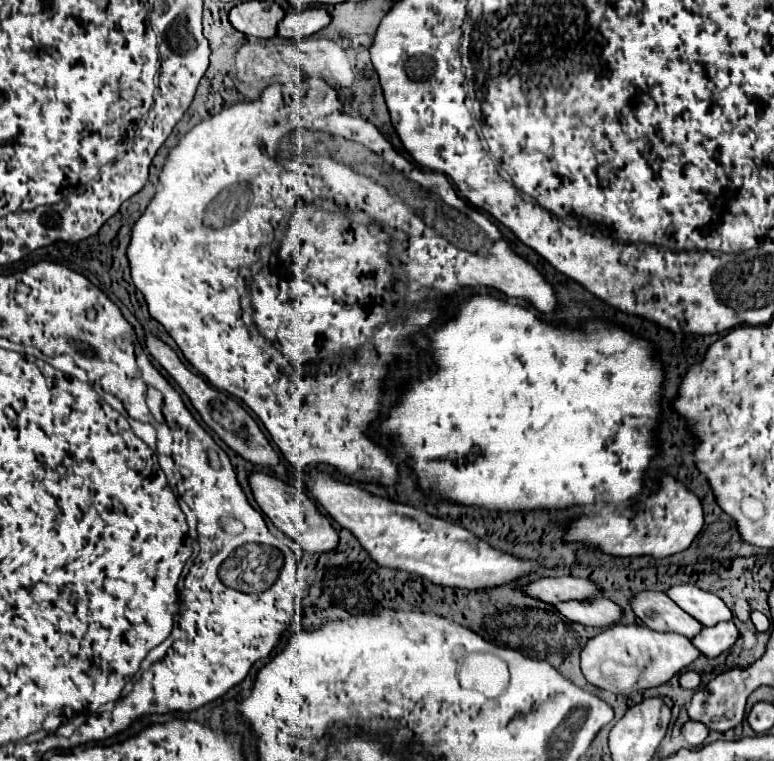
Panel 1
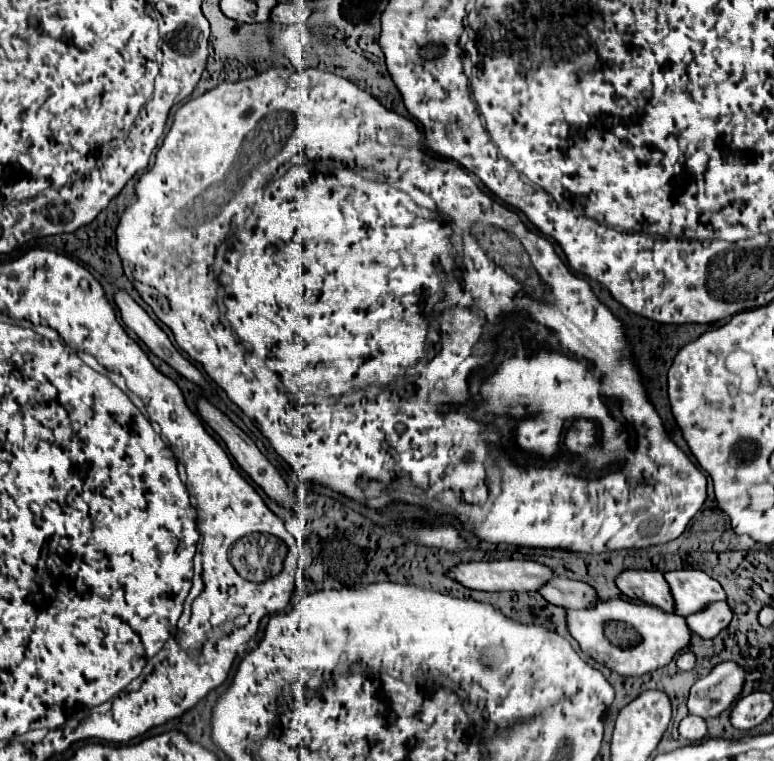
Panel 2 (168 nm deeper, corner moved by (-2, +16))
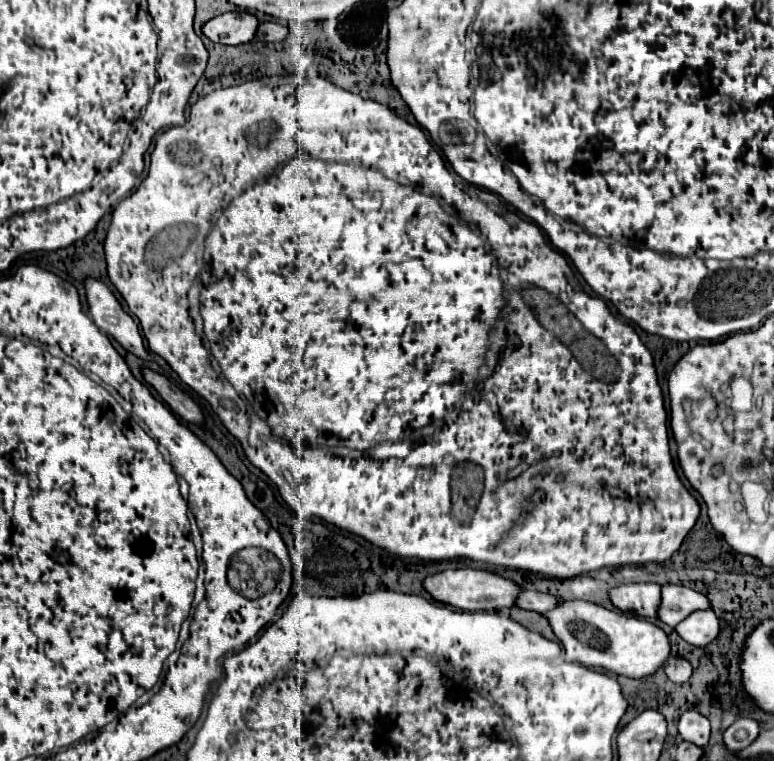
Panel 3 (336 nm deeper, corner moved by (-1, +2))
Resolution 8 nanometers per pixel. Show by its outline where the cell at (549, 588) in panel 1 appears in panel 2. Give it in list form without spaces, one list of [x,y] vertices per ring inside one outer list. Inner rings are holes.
[[[495,560],[495,562],[467,562],[467,564],[459,564],[457,568],[453,568],[449,572],[449,576],[455,578],[457,582],[461,582],[467,588],[473,588],[473,590],[487,590],[487,592],[497,592],[497,590],[535,592],[535,590],[543,588],[555,576],[555,572],[549,566],[539,564],[535,560]]]

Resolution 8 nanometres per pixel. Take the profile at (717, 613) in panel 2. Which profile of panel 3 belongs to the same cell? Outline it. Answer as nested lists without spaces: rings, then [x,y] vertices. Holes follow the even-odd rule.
[[[696,610],[676,626],[676,632],[688,644],[702,648],[718,636],[720,624],[712,610]]]

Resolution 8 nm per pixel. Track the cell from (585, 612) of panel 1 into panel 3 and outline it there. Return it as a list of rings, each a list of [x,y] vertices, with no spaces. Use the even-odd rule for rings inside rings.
[[[522,590],[516,598],[516,606],[524,608],[524,610],[532,610],[532,612],[548,612],[552,610],[552,606],[556,606],[558,598],[544,594],[544,592],[536,592],[536,590]]]

